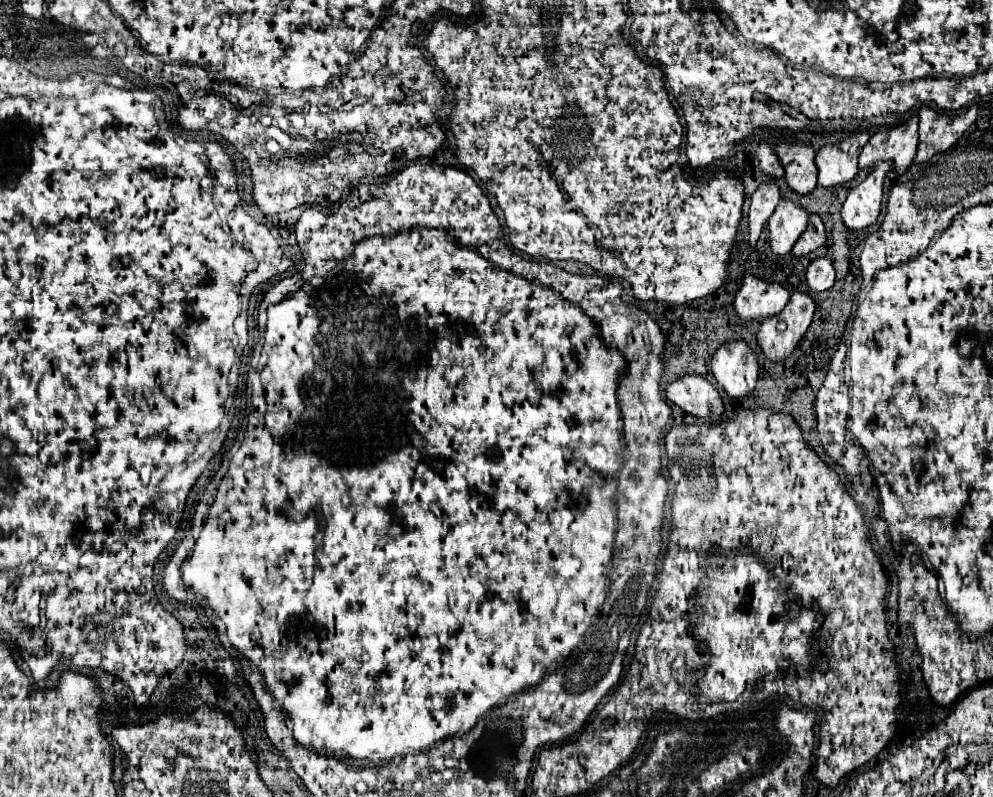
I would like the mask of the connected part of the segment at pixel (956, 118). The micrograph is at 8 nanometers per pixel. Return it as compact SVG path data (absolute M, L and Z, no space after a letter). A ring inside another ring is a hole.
M922 106L918 112L920 118L920 144L918 154L914 158L916 164L930 160L934 154L948 150L960 136L968 130L968 126L976 120L976 106L960 114L938 114L936 110Z

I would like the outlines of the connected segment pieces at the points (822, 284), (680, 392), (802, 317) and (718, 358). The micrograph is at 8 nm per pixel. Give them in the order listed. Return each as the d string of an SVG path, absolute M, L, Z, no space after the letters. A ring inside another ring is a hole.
M816 258L806 272L806 282L810 292L818 294L824 290L830 290L834 286L834 268L830 258Z
M684 376L666 386L666 398L686 414L706 422L718 422L724 414L722 398L708 380L700 376Z
M792 294L780 316L764 320L758 330L758 346L772 362L786 360L804 338L814 316L814 300L808 294Z
M744 340L726 342L712 358L712 374L730 398L744 398L756 386L758 362Z

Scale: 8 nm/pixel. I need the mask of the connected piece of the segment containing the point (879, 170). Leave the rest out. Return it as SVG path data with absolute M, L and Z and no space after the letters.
M880 162L868 174L868 178L850 190L842 204L842 222L850 230L866 230L876 224L882 208L882 182L892 168L888 162Z

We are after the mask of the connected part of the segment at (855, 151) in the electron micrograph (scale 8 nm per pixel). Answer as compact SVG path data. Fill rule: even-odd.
M858 132L834 146L824 146L816 154L818 184L824 188L834 188L854 180L858 174L858 156L868 142L868 132Z

